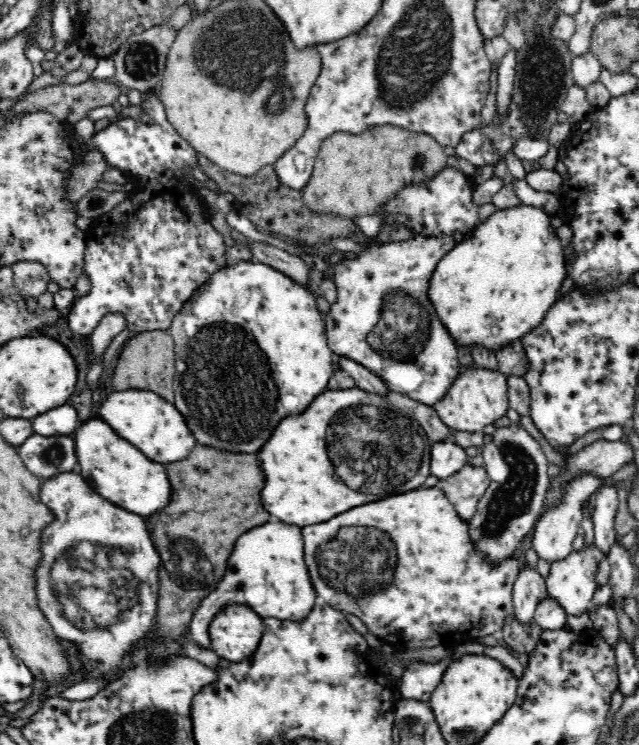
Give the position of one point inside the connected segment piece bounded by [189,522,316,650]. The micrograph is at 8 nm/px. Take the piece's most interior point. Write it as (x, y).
(266, 572)

